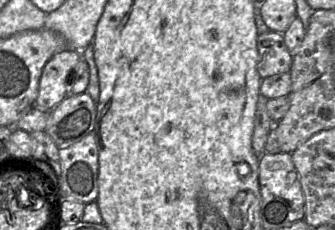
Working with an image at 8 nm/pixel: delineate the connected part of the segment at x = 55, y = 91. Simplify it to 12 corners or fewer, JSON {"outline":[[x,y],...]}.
{"outline":[[81,50],[55,54],[40,77],[36,107],[51,111],[69,94]]}

